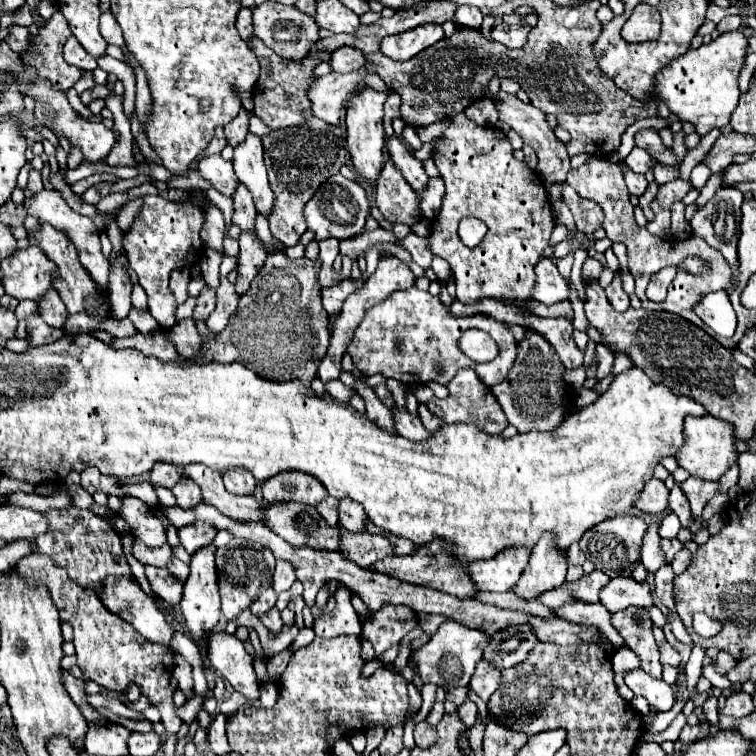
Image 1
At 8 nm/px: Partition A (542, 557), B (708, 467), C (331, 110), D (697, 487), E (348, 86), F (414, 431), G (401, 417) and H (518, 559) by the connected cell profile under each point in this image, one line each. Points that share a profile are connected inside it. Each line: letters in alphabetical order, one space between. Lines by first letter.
A
B
C E
D
F G
H

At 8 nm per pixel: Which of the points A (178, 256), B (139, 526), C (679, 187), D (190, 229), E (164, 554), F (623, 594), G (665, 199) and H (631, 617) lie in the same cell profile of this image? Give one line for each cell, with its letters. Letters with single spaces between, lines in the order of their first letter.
A D
B
C G
E
F
H

